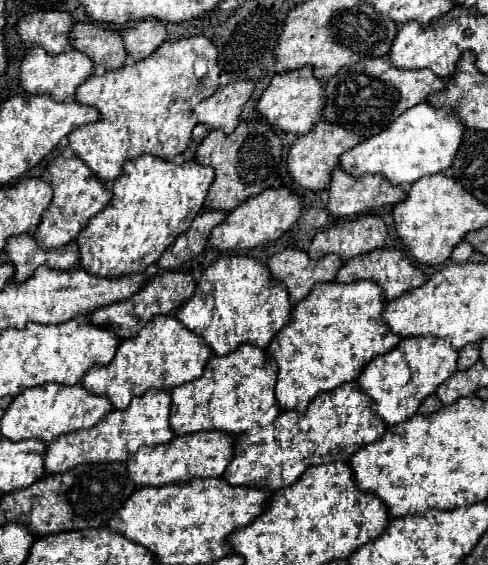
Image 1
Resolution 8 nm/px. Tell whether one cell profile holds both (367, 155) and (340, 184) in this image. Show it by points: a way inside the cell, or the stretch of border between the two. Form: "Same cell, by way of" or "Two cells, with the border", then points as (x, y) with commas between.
Two cells, with the border (340, 167), (344, 170), (344, 173), (351, 174), (351, 176), (383, 175), (391, 184), (407, 188)

